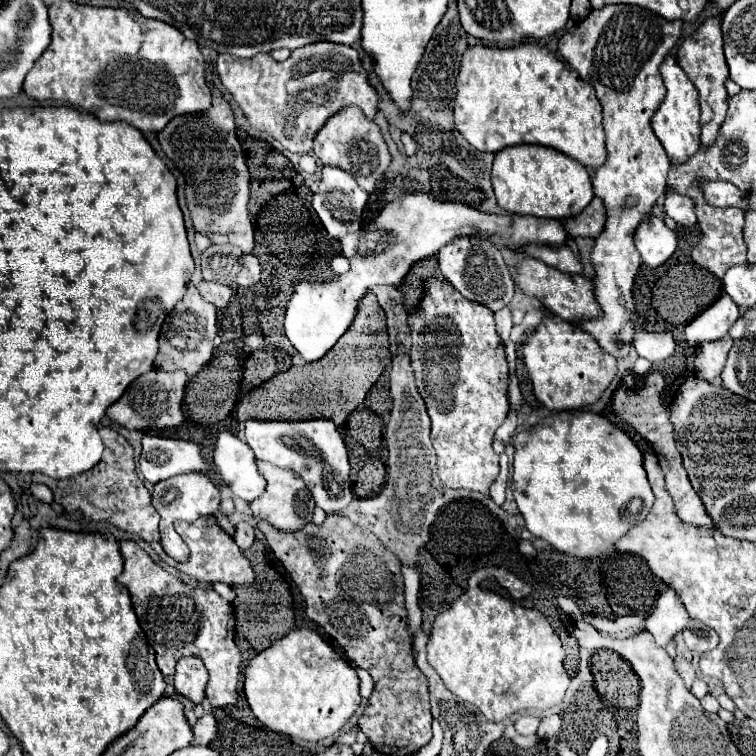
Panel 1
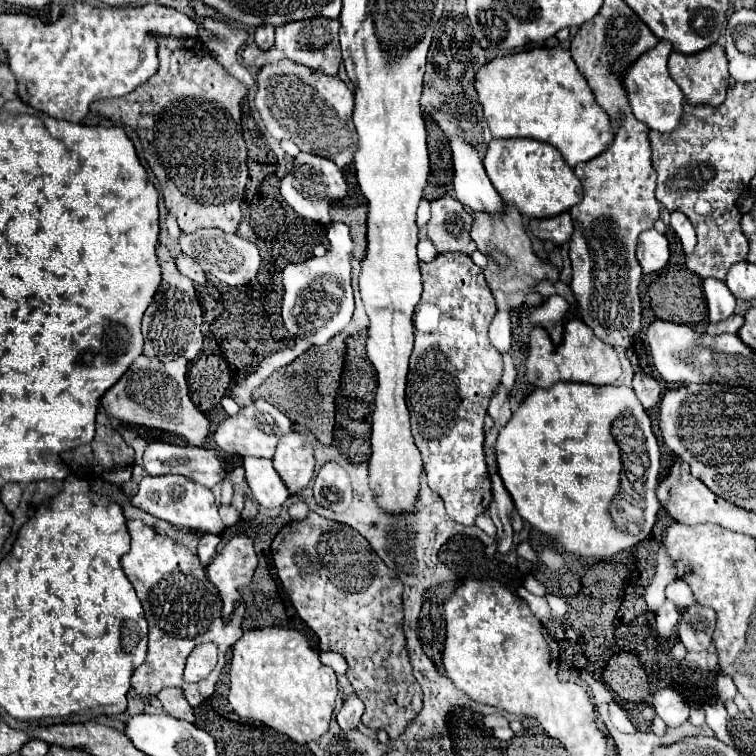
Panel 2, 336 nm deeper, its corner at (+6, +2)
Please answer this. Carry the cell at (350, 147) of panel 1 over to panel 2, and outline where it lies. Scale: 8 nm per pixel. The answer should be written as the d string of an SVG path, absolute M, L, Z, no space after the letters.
M266 64L258 72L256 108L276 140L292 140L302 152L330 158L338 168L354 162L358 134L354 130L354 94L338 76L324 76L302 64Z

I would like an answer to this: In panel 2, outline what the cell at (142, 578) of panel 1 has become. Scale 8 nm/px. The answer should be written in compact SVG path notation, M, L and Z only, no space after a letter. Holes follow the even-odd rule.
M140 520L128 522L130 532L130 552L122 556L120 564L126 578L132 582L148 620L148 656L140 668L132 674L132 688L140 696L156 696L168 686L178 686L184 690L192 706L202 704L214 694L218 674L226 664L226 654L242 636L242 616L240 620L224 622L222 618L222 600L214 584L206 578L206 570L200 564L198 556L188 548L174 544L170 538L160 536L154 528L146 526ZM200 642L216 642L220 646L220 660L216 670L198 684L186 684L182 680L184 662L190 650Z

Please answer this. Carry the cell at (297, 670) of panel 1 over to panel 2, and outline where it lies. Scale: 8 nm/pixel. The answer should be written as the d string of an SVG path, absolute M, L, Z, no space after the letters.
M290 628L244 632L234 646L228 676L228 702L240 718L262 722L298 744L318 740L328 730L336 704L338 680L334 670L320 662L318 652L312 650L302 632Z

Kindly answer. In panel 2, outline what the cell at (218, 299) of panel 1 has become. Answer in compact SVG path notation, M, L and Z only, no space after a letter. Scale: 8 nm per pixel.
M180 254L180 256L176 258L176 266L178 266L178 270L180 270L184 276L188 276L192 282L196 282L196 284L204 284L204 282L206 282L206 274L204 274L204 270L198 266L196 260Z

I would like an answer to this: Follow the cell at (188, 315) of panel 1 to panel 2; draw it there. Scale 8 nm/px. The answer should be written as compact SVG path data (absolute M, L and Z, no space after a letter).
M160 244L158 246L158 262L162 268L162 288L156 292L154 302L148 306L142 322L144 332L144 354L170 360L184 356L186 360L194 360L194 356L202 348L202 310L196 298L194 284L182 276L174 264L170 252Z

